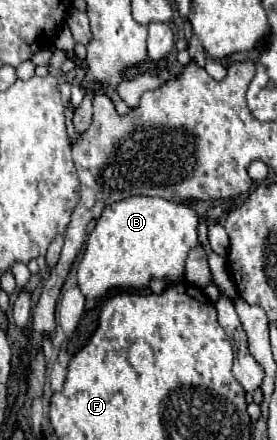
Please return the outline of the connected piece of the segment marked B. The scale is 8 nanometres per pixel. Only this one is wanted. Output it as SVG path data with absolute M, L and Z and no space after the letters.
M134 196L104 208L94 232L88 236L84 258L78 266L78 288L86 298L102 298L112 288L146 288L152 278L168 278L178 282L184 274L188 252L198 246L198 214L186 206L164 198Z

